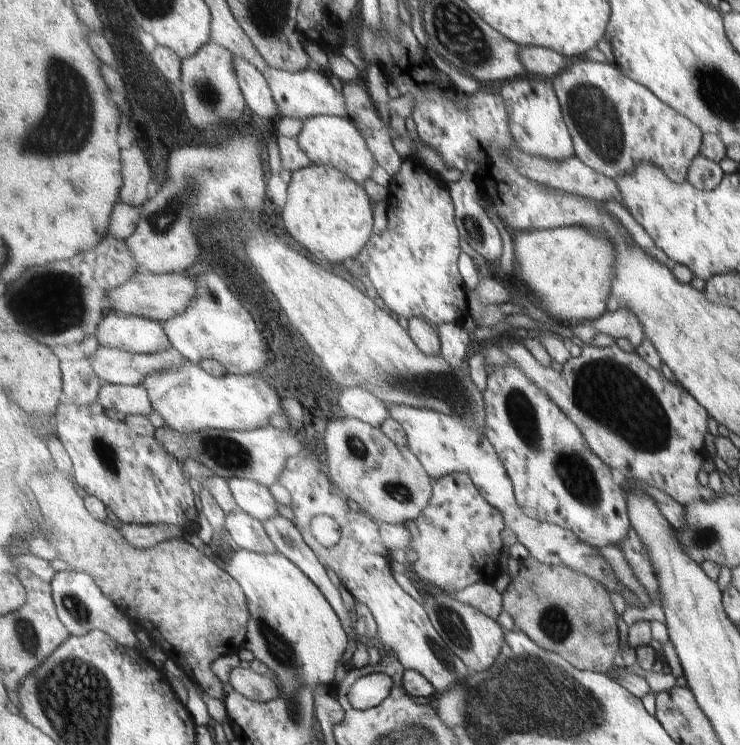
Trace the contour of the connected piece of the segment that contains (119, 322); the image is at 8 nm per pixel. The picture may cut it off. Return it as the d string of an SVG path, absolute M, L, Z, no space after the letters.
M112 310L106 312L96 336L102 346L142 354L157 354L172 345L163 322L147 316L121 315Z

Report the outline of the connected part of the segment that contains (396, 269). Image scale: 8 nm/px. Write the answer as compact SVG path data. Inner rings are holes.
M416 155L404 159L401 170L394 177L389 188L386 210L387 225L378 235L373 234L365 249L359 254L361 262L367 266L367 278L385 306L396 317L408 322L419 318L433 326L445 323L458 325L471 314L468 291L457 268L461 256L461 234L456 224L456 206L447 190L446 182L427 168Z

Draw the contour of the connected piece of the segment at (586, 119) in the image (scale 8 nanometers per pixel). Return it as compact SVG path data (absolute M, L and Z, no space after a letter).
M577 58L573 66L553 78L557 96L561 100L565 123L572 135L576 156L604 176L617 179L633 174L633 168L641 164L659 166L675 182L688 180L688 173L696 157L702 153L704 133L687 116L679 114L662 102L647 86L642 86L609 63L590 62Z

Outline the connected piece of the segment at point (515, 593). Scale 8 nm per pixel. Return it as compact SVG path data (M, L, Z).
M532 556L521 559L521 564L523 564L521 572L517 574L517 578L511 579L509 586L502 594L504 610L514 620L515 627L523 630L539 646L545 646L545 650L557 651L577 669L609 674L615 667L617 652L621 652L617 612L613 608L609 592L597 580L564 565L545 565Z

